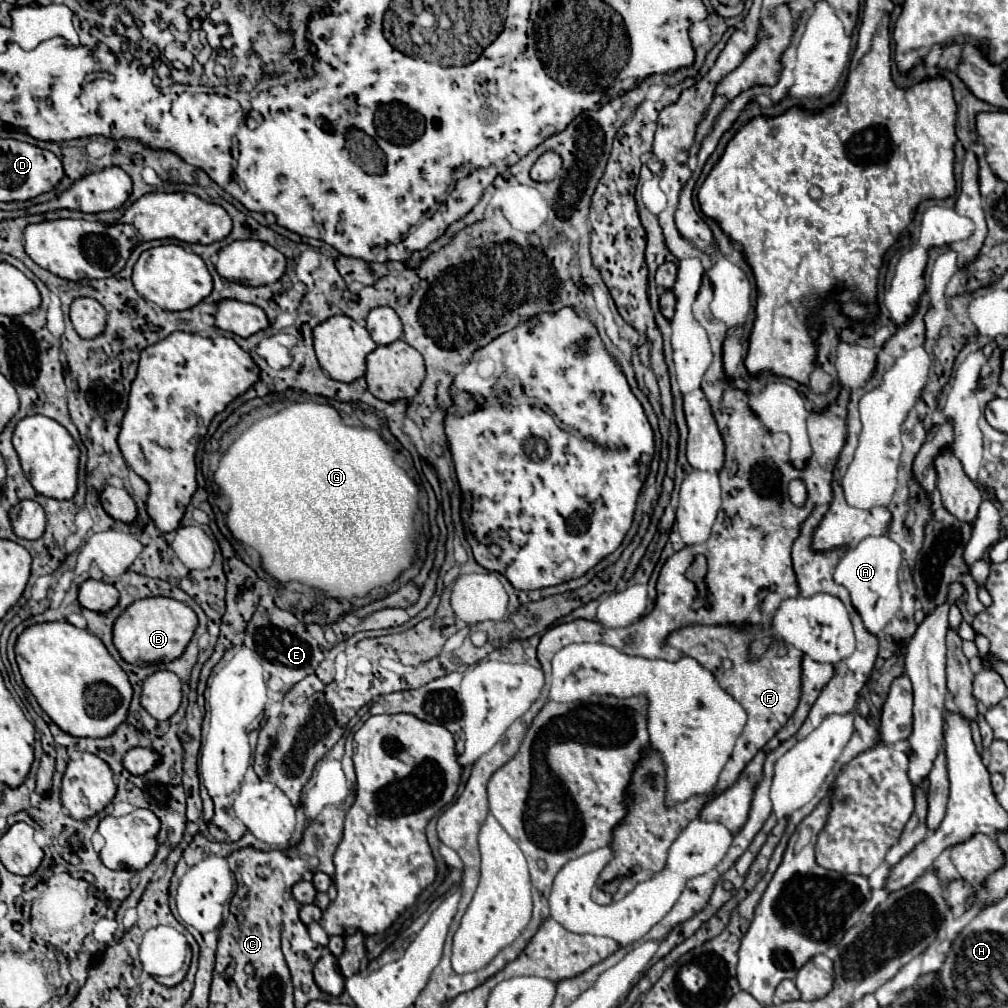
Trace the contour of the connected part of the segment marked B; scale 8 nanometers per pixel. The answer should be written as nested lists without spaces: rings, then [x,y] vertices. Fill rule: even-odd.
[[[149,597],[129,605],[125,613],[115,621],[113,643],[121,653],[121,657],[131,665],[167,663],[183,655],[195,629],[197,629],[197,615],[191,607],[169,597]]]

